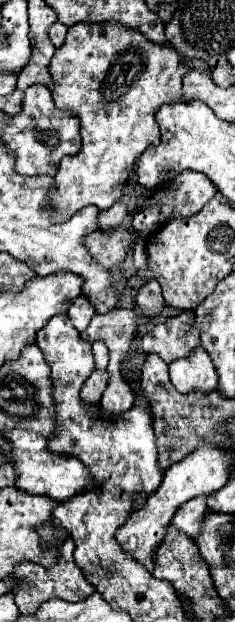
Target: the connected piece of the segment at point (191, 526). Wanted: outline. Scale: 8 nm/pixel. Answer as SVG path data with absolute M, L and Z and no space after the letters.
M205 496L201 498L193 498L189 502L185 502L173 516L171 526L179 532L185 532L191 540L195 540L201 532L201 524L205 518L207 506L205 506Z

